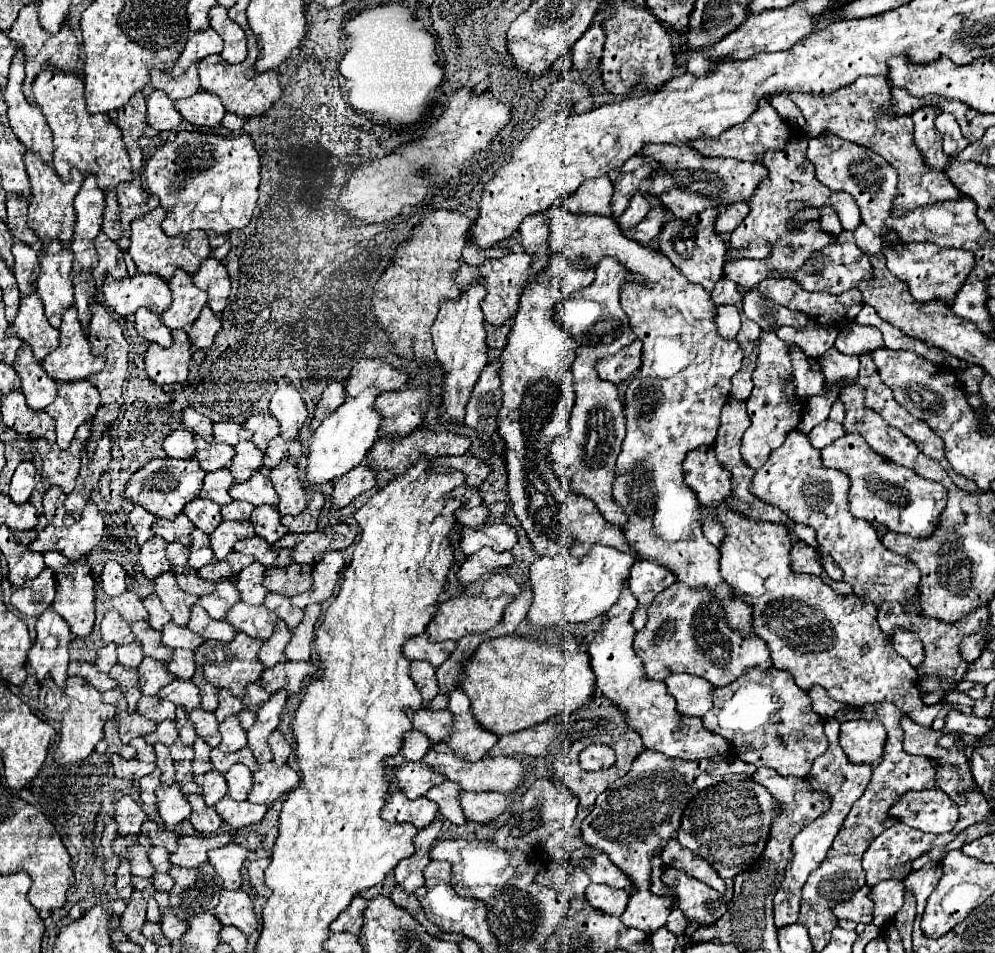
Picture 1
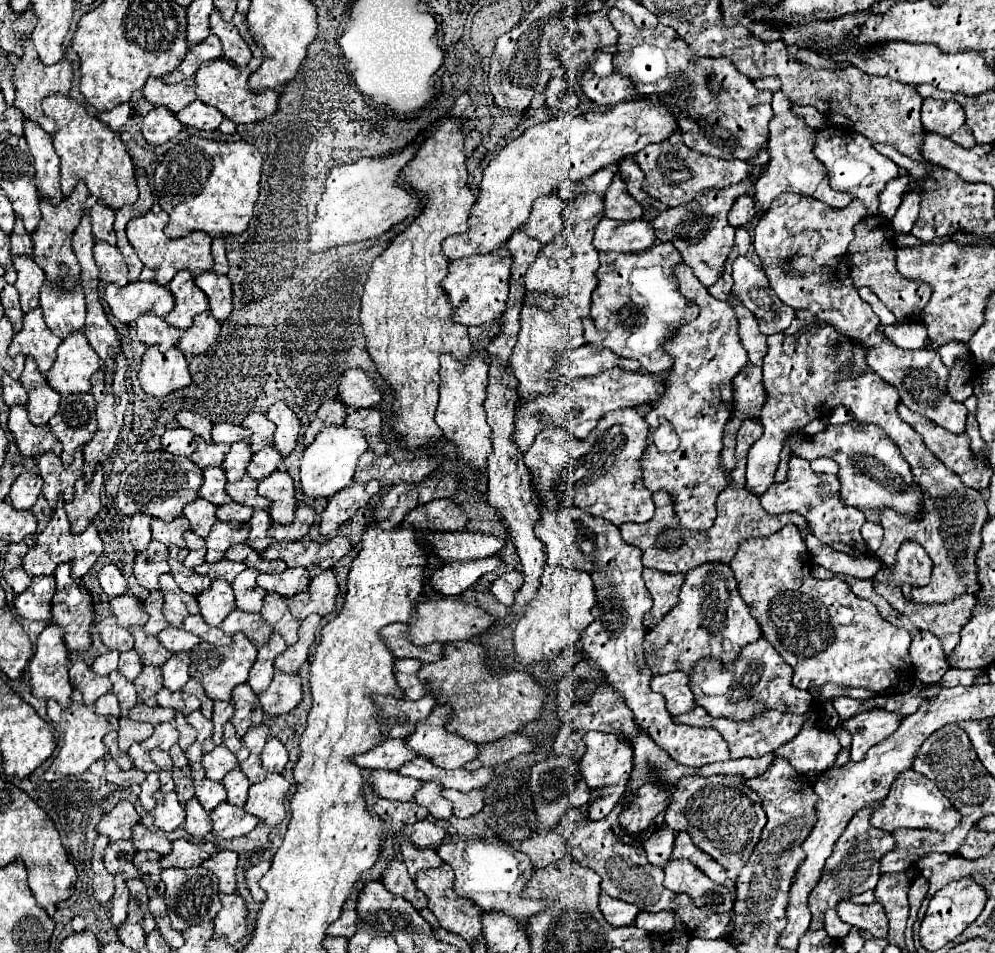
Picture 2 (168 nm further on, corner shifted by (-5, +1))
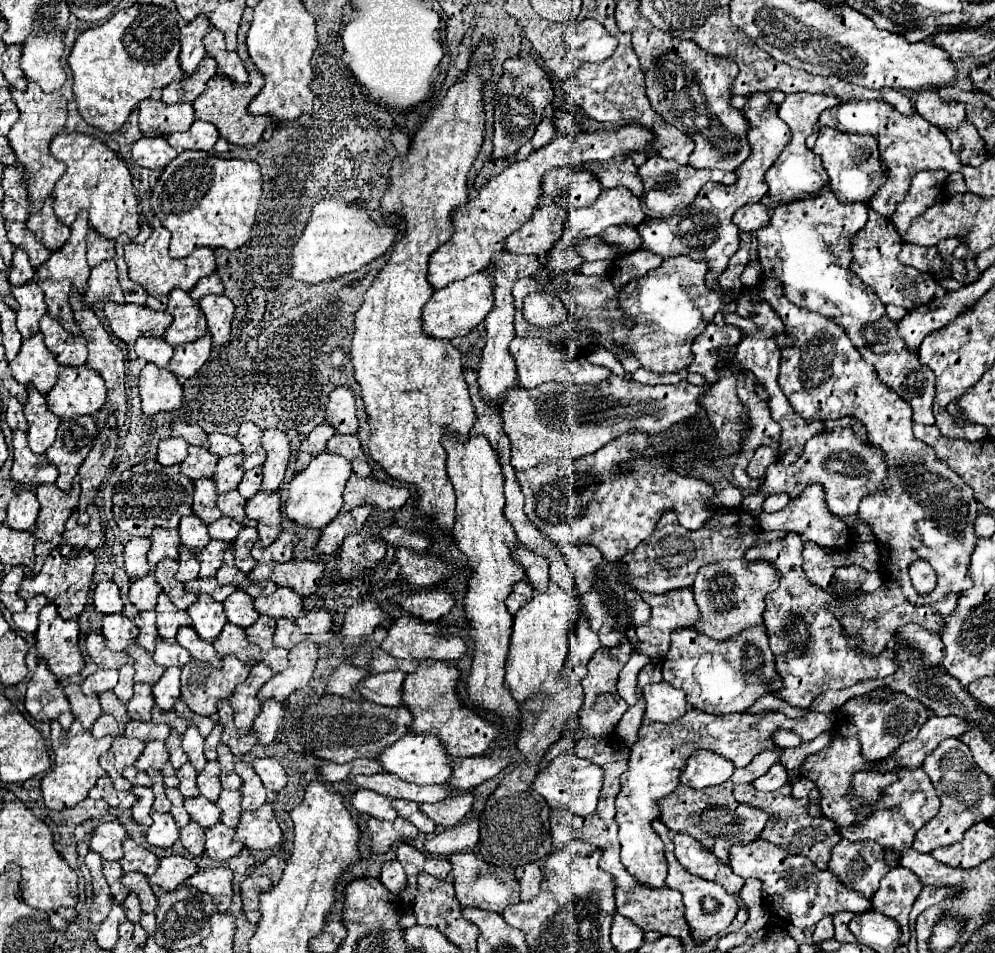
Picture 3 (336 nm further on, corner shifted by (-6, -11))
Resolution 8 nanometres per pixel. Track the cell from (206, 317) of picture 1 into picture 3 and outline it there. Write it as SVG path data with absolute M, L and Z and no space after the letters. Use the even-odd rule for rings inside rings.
M206 334L194 342L180 344L174 350L172 360L168 362L168 370L172 370L178 378L192 378L200 366L208 360L212 350L212 338Z

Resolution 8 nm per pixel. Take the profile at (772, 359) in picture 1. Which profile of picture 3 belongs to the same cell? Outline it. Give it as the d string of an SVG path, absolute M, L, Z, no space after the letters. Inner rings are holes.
M764 280L760 294L772 304L776 314L780 314L780 318L786 326L786 332L790 336L794 336L794 346L782 350L782 362L780 362L780 374L778 374L780 390L790 400L790 406L794 408L794 412L804 420L820 420L820 422L824 422L828 418L838 420L844 416L852 416L856 420L862 420L862 424L868 432L868 440L886 452L886 464L890 468L888 480L886 480L886 484L888 484L886 492L866 496L860 502L860 510L858 510L860 520L870 524L870 528L876 536L876 544L880 550L880 562L882 562L880 572L888 580L898 582L906 600L914 606L928 606L928 604L932 604L932 602L936 602L952 592L958 594L958 592L972 588L972 580L968 576L968 564L970 564L970 556L974 552L976 540L978 540L978 536L974 532L974 520L978 516L978 502L972 496L972 488L966 486L956 472L952 472L948 466L940 464L940 460L936 458L936 454L930 446L926 446L918 438L914 438L914 434L912 434L912 408L894 390L890 390L886 384L882 384L878 380L876 370L862 360L860 352L848 340L844 328L836 326L832 320L828 320L826 316L820 316L818 312L810 312L810 310L804 310L804 308L790 304L784 298L782 288L780 288L780 284L776 284L776 280ZM918 558L930 562L930 566L938 574L938 586L928 596L918 596L918 592L910 584L908 564L910 564L910 560L918 560Z

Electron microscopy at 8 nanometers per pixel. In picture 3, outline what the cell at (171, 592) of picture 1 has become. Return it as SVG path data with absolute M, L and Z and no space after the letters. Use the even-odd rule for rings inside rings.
M160 594L158 604L156 604L156 628L160 638L164 640L176 640L176 632L180 626L192 626L192 620L186 610L174 608L174 604L168 600L168 596Z

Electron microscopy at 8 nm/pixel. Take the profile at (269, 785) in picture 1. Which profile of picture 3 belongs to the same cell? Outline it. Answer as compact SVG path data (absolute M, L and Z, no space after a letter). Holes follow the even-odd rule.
M266 802L256 812L242 810L234 838L252 850L266 850L278 844L282 830L274 818L274 806Z

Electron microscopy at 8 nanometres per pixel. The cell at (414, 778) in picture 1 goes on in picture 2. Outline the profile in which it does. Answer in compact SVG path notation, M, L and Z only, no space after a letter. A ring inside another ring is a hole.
M391 770L371 772L369 782L371 782L371 790L375 796L385 798L385 800L399 800L399 802L411 802L419 784L423 784L421 780L403 778Z

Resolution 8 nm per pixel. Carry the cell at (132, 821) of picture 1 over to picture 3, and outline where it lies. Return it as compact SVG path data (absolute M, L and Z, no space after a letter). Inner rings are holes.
M118 822L100 824L90 840L90 850L98 852L104 860L120 860L124 856L122 844L128 838L128 832Z

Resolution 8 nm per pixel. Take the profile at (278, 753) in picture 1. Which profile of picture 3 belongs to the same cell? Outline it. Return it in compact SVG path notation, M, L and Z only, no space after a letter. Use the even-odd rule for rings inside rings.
M256 758L252 762L256 774L262 778L262 784L268 792L280 792L286 782L288 782L288 776L286 776L286 770L282 768L282 764L276 760L276 758Z

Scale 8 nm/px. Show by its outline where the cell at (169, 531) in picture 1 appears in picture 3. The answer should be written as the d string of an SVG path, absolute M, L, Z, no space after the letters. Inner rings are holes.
M156 528L150 536L152 540L152 548L148 552L148 562L158 564L164 558L176 560L178 556L178 548L180 548L180 536L178 530L164 530L164 528Z

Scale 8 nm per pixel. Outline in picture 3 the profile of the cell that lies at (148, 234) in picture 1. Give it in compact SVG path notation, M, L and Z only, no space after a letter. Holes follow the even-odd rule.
M158 226L152 230L152 236L144 244L128 244L124 248L124 260L128 264L132 280L142 284L148 294L168 296L174 288L184 288L188 292L198 284L200 278L210 276L216 270L212 248L198 248L186 258L170 258L168 244L170 244L170 232L164 230L162 226Z

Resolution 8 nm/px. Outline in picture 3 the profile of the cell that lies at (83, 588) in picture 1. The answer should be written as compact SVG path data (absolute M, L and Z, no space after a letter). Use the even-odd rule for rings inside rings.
M48 604L40 612L40 626L36 630L36 650L46 658L50 672L56 678L78 674L84 668L84 656L78 646L80 626L78 620L64 620L56 604Z

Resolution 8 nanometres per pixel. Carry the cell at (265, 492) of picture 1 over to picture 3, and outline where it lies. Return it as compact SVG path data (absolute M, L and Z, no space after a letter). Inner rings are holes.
M230 490L230 492L224 492L218 496L218 508L224 512L224 516L230 516L244 526L256 526L256 522L248 520L248 516L244 512L246 502L248 500L244 500L238 490Z

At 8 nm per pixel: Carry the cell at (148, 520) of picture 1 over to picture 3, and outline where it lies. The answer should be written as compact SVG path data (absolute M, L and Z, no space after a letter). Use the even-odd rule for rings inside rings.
M132 538L124 548L124 566L128 576L142 578L150 572L150 564L146 560L146 554L150 550L150 538Z

